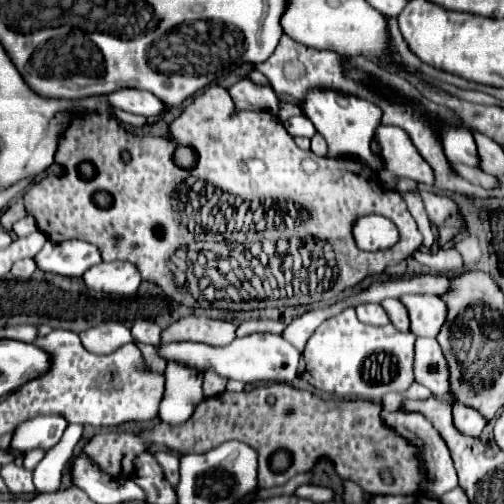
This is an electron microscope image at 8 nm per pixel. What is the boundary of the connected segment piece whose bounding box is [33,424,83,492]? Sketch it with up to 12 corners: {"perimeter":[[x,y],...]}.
{"perimeter":[[69,424],[33,470],[39,492],[59,490],[83,430]]}

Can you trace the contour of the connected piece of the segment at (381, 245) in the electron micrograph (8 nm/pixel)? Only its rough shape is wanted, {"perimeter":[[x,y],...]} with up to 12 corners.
{"perimeter":[[385,216],[355,222],[361,250],[387,250],[399,242]]}

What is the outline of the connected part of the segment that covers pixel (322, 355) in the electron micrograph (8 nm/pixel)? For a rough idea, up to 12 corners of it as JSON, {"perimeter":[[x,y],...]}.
{"perimeter":[[355,308],[309,338],[299,374],[337,398],[379,402],[413,384],[409,314],[367,326]]}

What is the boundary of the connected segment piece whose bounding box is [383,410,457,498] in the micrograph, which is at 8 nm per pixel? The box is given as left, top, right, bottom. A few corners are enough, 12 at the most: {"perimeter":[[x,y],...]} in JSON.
{"perimeter":[[383,412],[383,422],[421,448],[423,492],[441,498],[457,472],[441,434],[419,412]]}

